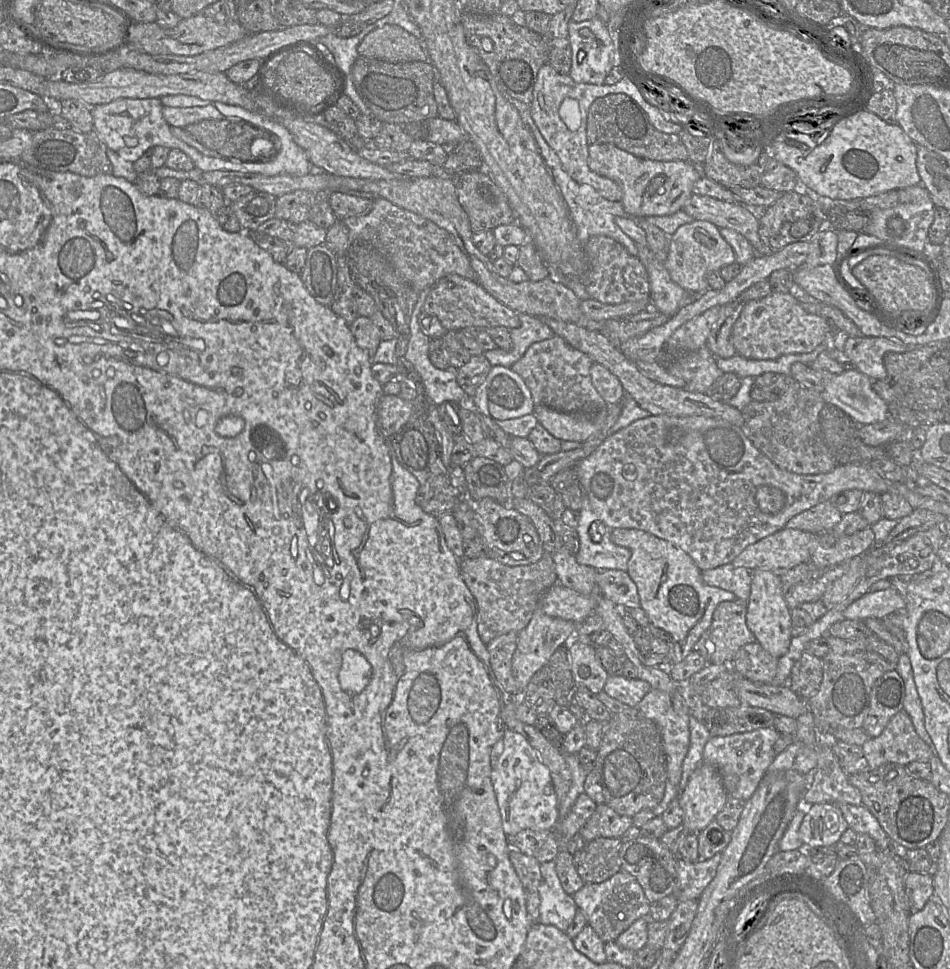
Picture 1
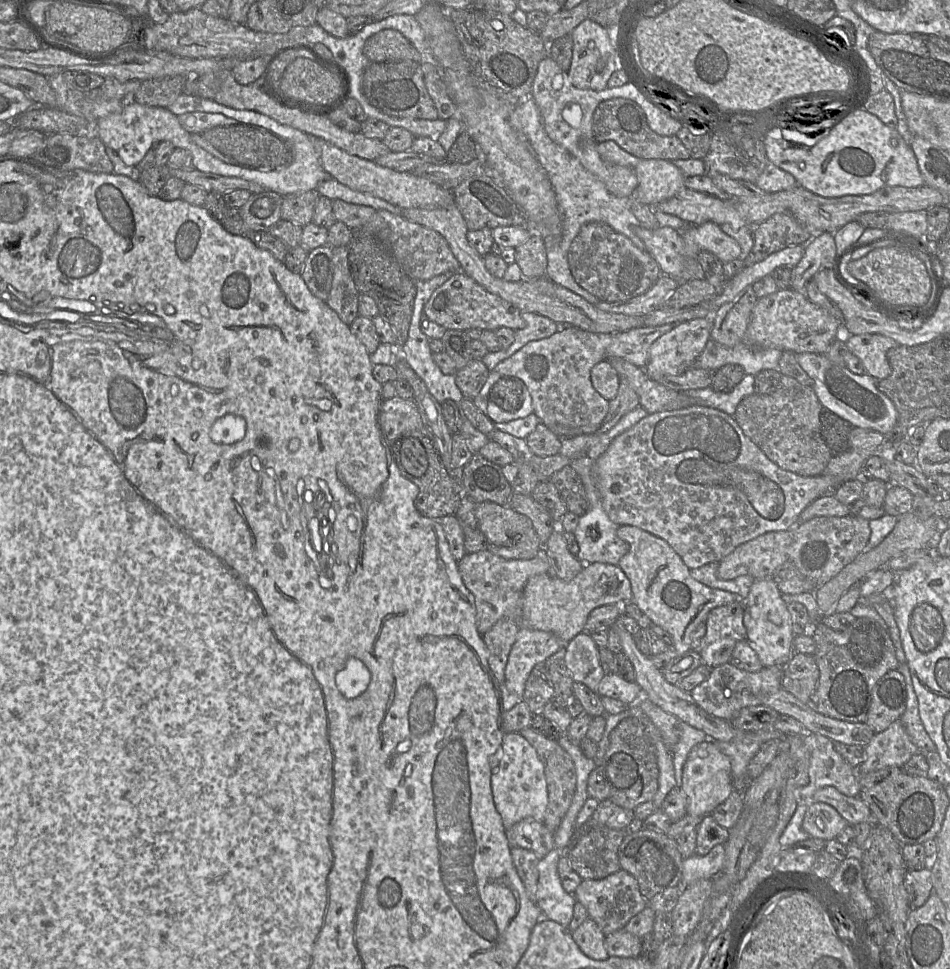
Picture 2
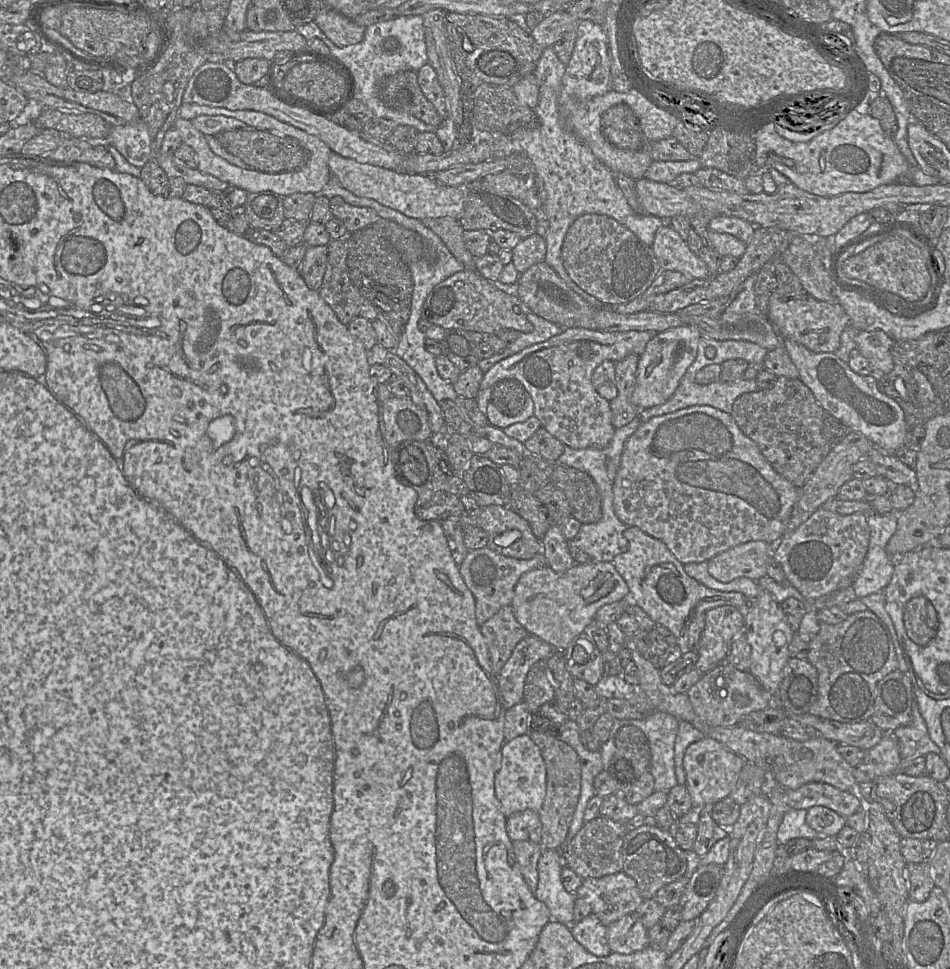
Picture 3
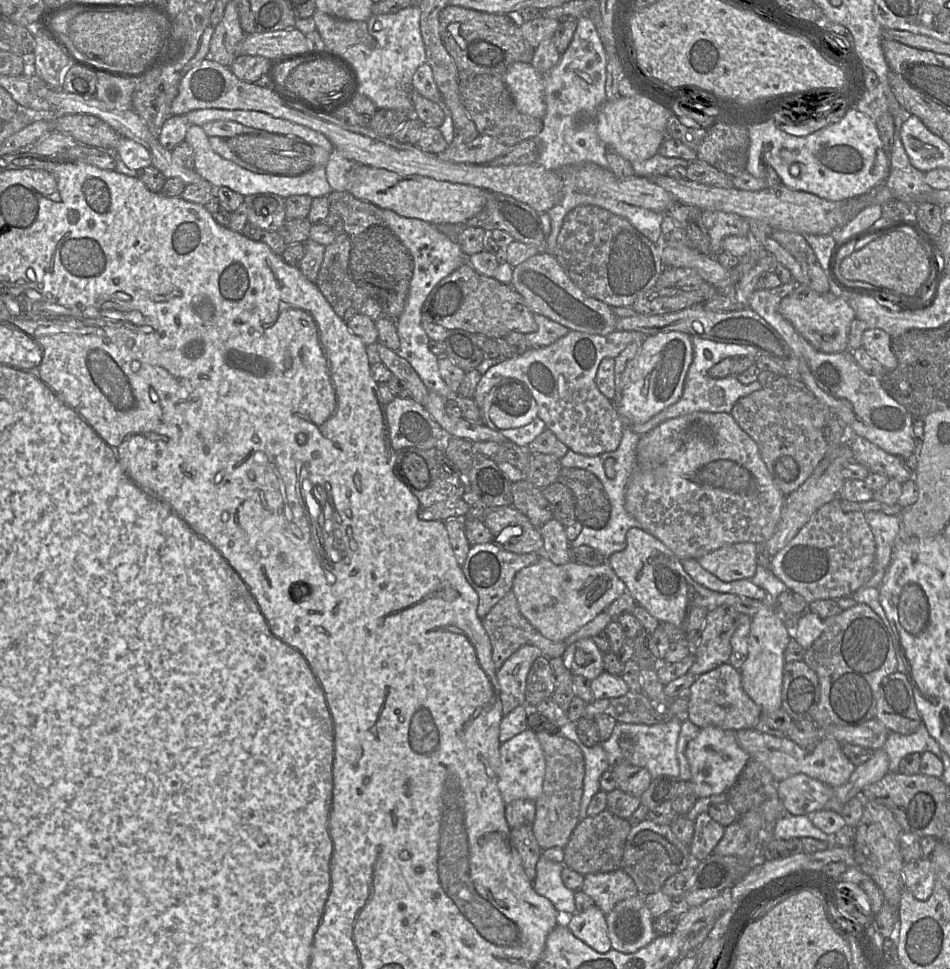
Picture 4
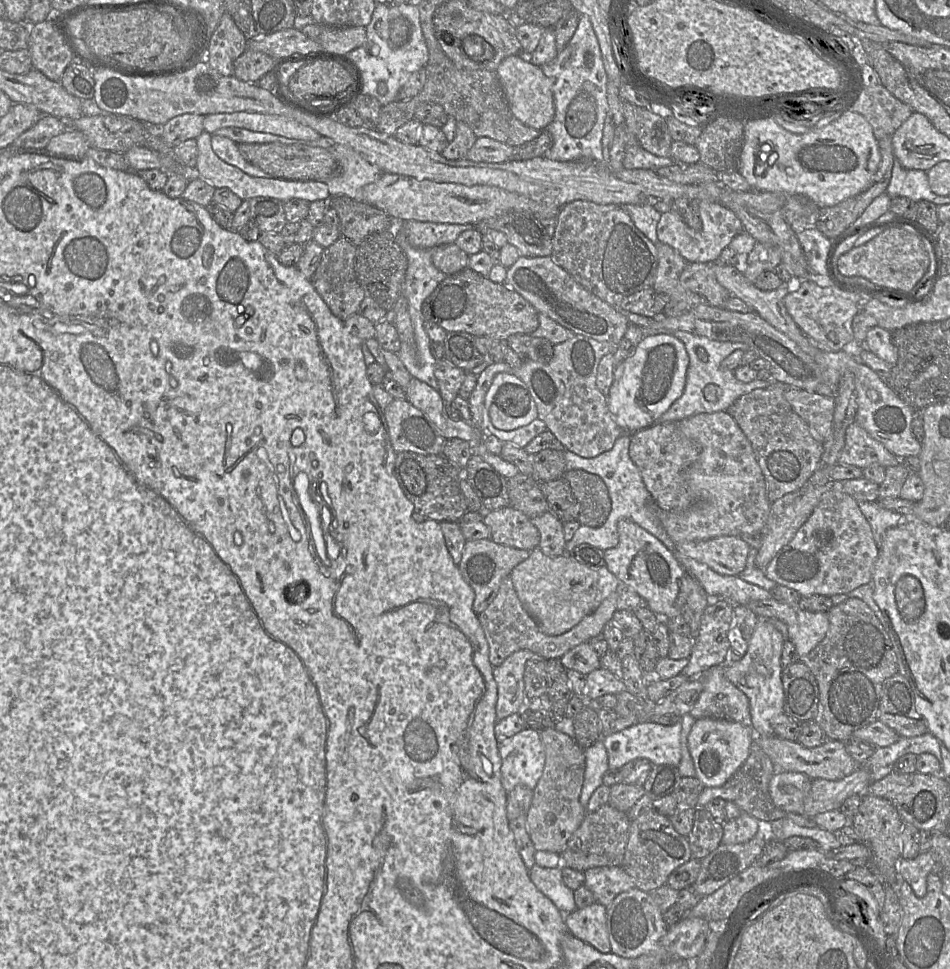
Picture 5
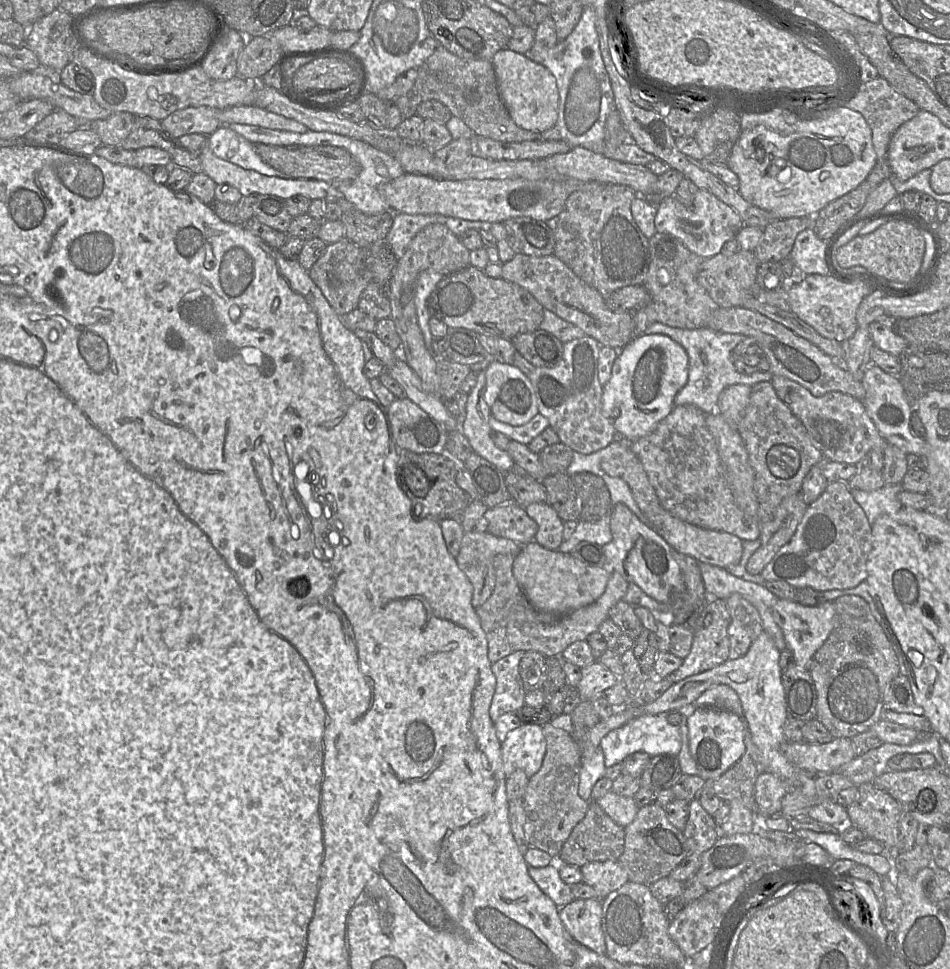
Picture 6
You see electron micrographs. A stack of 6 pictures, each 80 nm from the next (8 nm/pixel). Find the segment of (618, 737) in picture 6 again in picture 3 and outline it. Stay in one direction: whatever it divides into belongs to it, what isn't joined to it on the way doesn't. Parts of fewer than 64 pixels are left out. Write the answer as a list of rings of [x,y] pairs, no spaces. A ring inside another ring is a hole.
[[[655,710],[647,718],[642,720],[614,718],[613,726],[610,731],[610,736],[606,742],[601,744],[599,750],[602,758],[603,770],[608,769],[610,761],[613,755],[615,754],[616,732],[623,726],[633,725],[643,731],[649,742],[650,753],[651,753],[650,771],[654,777],[654,791],[669,792],[673,787],[675,787],[678,784],[675,773],[674,752],[675,752],[675,741],[678,733],[679,722],[680,720],[675,716],[657,710]]]

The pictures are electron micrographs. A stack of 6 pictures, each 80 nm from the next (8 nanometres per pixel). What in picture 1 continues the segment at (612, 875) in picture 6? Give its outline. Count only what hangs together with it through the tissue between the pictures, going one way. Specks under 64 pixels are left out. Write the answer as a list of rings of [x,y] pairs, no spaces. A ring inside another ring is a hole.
[[[619,871],[601,883],[585,883],[572,895],[590,925],[604,942],[615,941],[634,921],[648,917],[650,902],[636,878],[626,871]]]

